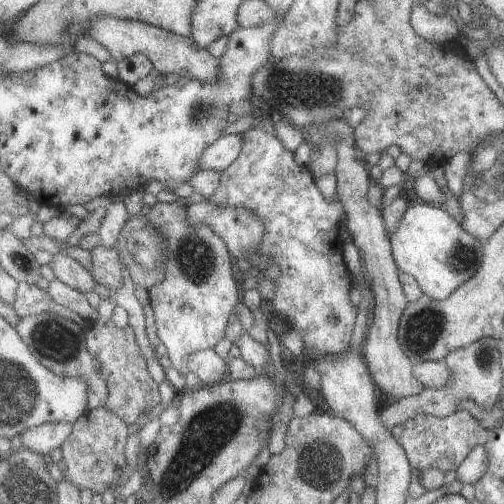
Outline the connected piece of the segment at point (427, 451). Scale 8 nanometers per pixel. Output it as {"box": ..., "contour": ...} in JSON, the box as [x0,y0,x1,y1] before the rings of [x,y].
{"box":[390,409,490,473],"contour":[[[466,409],[457,410],[445,417],[419,414],[397,424],[390,431],[405,450],[414,470],[437,468],[445,473],[455,471],[464,457],[468,456],[475,446],[485,446],[490,436],[488,427],[479,423]]]}

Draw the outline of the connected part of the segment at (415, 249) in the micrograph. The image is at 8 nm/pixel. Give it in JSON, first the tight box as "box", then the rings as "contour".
{"box":[390,204,483,300],"contour":[[[416,204],[412,205],[398,223],[398,228],[390,235],[391,253],[398,272],[413,276],[423,294],[433,299],[444,300],[452,292],[470,280],[480,266],[483,243],[468,234],[462,225],[442,207]]]}

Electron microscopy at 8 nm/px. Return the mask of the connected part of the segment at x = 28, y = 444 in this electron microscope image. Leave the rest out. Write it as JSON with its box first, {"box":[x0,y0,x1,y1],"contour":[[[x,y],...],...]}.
{"box":[20,422,73,457],"contour":[[[49,422],[23,430],[20,433],[22,447],[48,457],[51,450],[58,448],[73,431],[73,423]]]}

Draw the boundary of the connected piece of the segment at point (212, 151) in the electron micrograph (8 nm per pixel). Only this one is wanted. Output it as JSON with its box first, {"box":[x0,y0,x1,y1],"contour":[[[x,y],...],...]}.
{"box":[198,133,242,172],"contour":[[[240,133],[218,137],[199,156],[198,166],[200,170],[214,170],[222,172],[235,161],[240,154],[242,135]]]}

